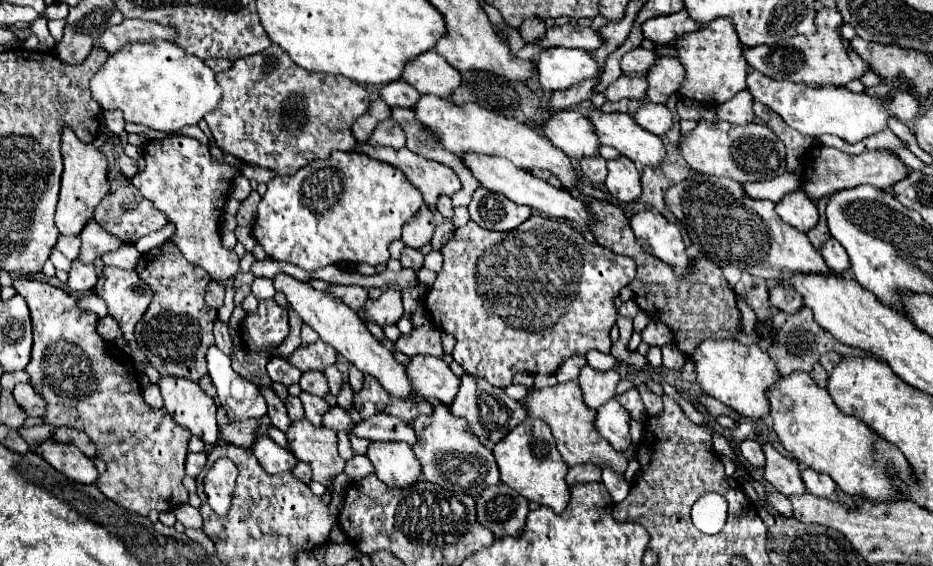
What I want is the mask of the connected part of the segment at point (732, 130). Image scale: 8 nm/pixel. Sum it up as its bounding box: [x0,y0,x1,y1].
[678,120,786,184]

